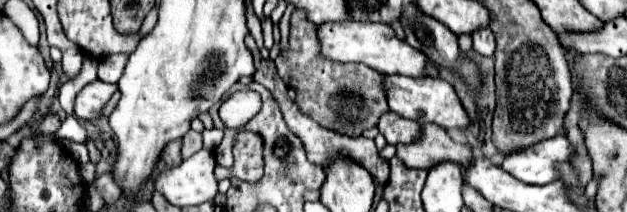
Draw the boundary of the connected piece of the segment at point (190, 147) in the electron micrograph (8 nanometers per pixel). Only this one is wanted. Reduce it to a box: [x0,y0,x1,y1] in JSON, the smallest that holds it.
[181,130,203,159]

